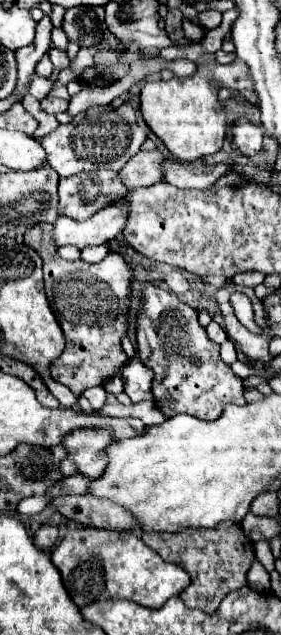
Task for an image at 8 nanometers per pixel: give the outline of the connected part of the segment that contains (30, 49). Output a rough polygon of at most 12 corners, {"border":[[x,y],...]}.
{"border":[[44,16],[36,24],[30,46],[16,50],[16,92],[26,94],[30,74],[50,48],[52,22]]}

